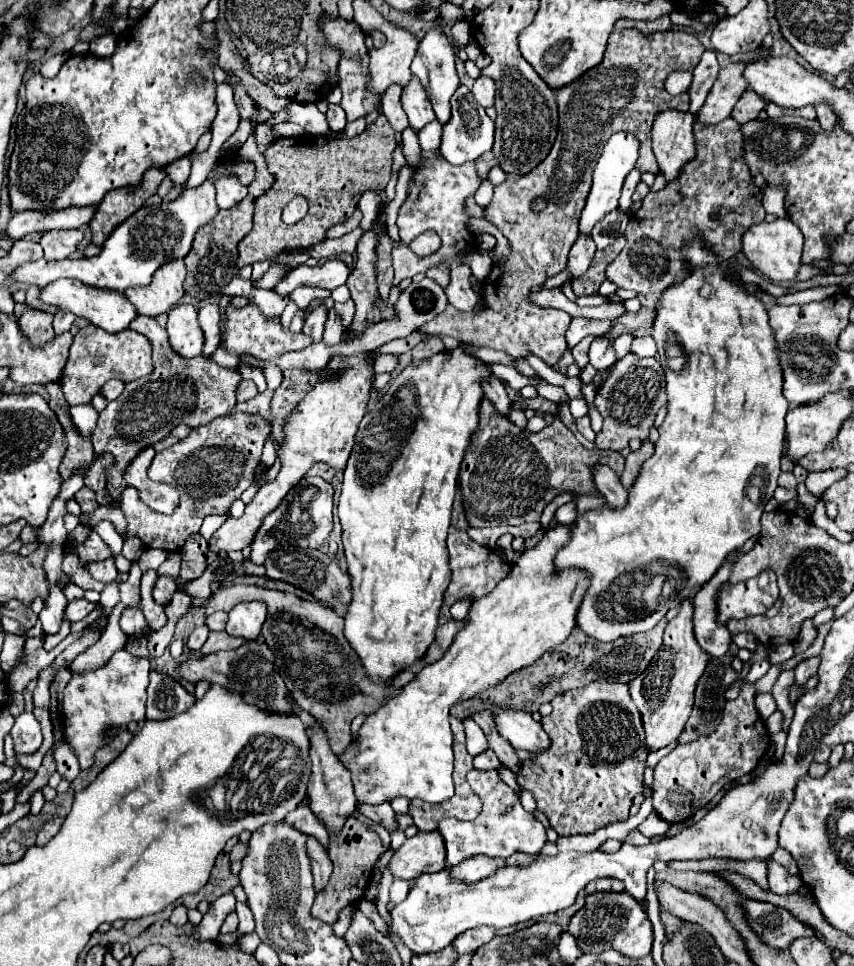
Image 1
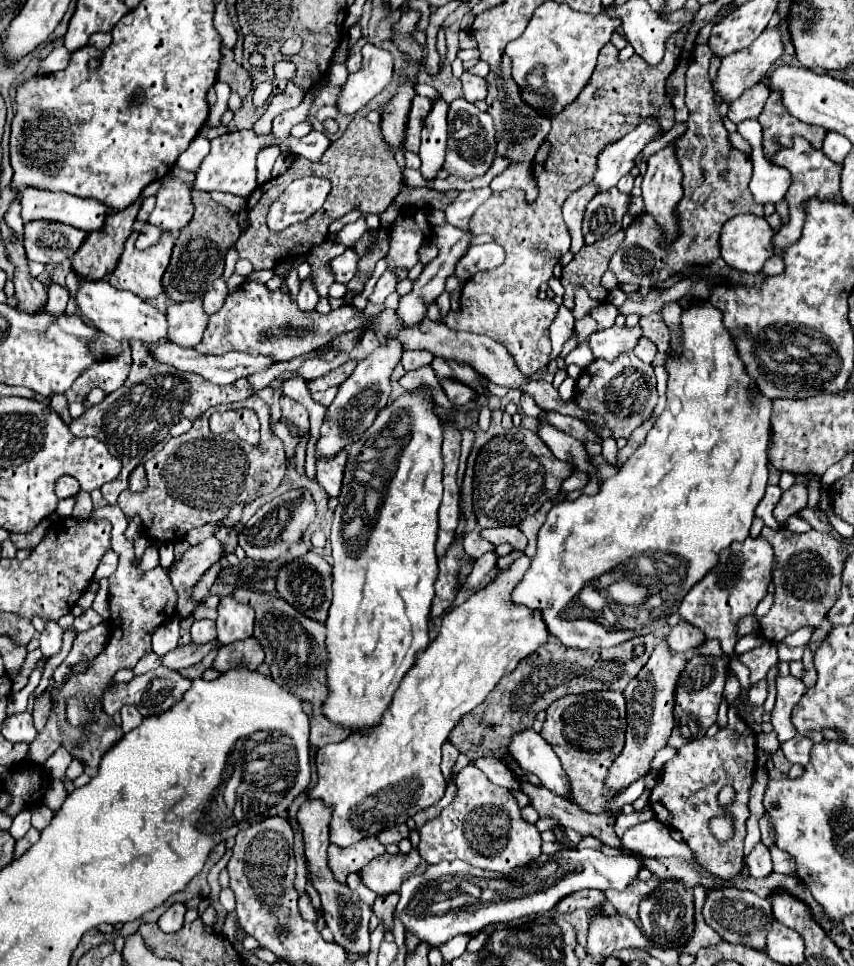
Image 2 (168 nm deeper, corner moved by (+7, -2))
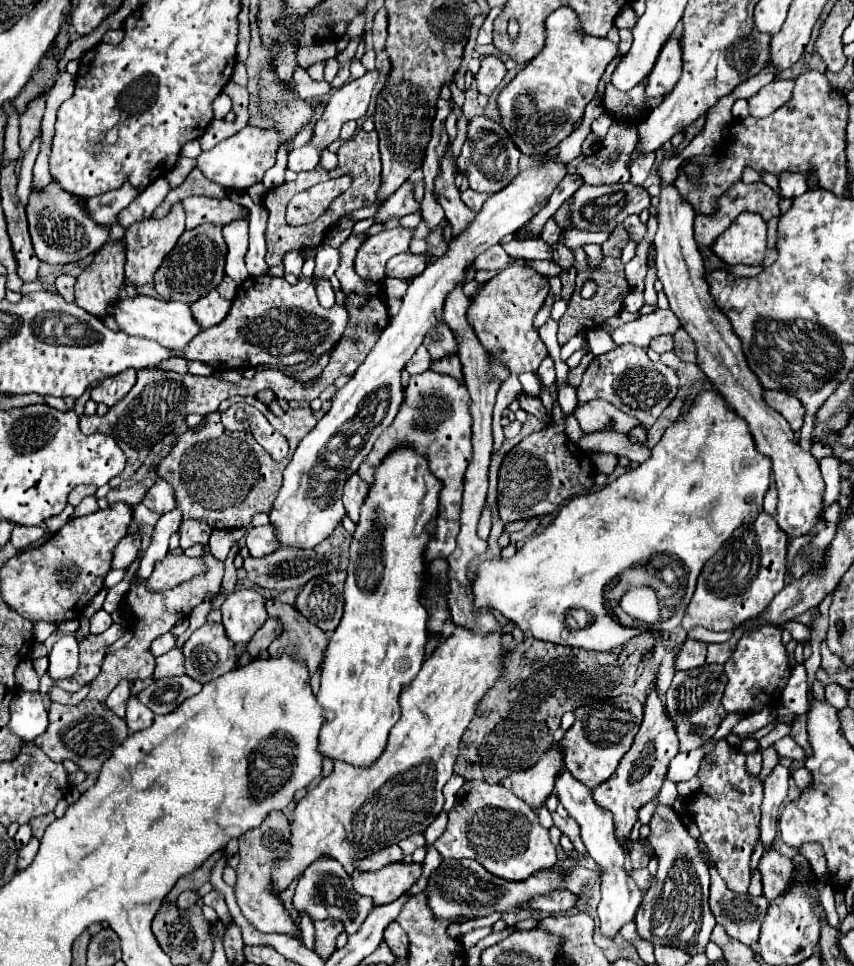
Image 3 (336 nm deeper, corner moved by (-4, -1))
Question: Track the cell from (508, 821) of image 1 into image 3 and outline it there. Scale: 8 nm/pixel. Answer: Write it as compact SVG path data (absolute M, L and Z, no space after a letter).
M469 780L461 786L461 790L455 794L455 806L449 812L449 824L433 846L445 860L475 858L485 870L507 880L523 880L535 870L551 868L557 862L557 850L549 840L549 830L539 824L533 808L523 802L523 798L517 798L511 794L511 790L503 788L503 784L489 784L485 780Z

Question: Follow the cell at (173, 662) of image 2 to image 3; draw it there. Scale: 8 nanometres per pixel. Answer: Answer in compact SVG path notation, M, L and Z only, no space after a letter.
M173 648L167 654L159 656L155 660L155 680L163 678L163 676L183 676L185 668L183 668L183 650L181 648Z

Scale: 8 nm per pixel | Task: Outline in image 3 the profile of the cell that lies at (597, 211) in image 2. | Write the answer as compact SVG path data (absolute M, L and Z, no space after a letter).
M583 184L575 194L575 202L571 206L571 218L577 228L591 230L591 232L607 232L611 234L617 226L625 222L627 216L639 214L641 210L649 208L649 194L645 188L625 184L607 184L607 186L587 186Z

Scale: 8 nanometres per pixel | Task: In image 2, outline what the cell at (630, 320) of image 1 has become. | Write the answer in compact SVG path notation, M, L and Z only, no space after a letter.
M652 313L648 317L642 317L640 319L640 327L644 331L644 337L652 339L658 347L660 353L668 353L670 351L670 335L668 335L668 329L666 329L666 323L662 321L662 315L660 313Z

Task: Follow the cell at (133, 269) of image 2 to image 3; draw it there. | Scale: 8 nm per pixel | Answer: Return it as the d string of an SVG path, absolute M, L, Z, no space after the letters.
M175 204L167 216L155 220L147 218L141 222L135 222L127 228L125 232L125 242L127 242L127 262L125 262L125 286L143 286L143 284L153 284L153 276L163 264L165 256L175 248L179 236L185 232L185 218L183 210L179 204Z

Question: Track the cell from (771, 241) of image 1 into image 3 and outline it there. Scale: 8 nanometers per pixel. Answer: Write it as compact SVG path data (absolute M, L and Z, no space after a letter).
M743 212L725 230L711 248L723 262L735 264L761 264L767 252L767 222L755 212Z

